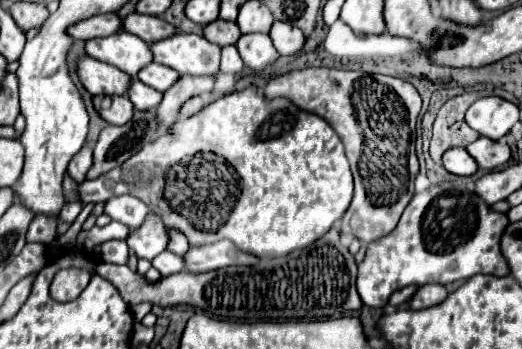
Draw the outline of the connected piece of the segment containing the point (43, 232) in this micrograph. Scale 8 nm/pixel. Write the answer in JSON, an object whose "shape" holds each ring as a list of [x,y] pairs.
{"shape":[[[32,219],[28,233],[26,233],[26,243],[52,243],[56,239],[56,219],[48,223],[48,219]]]}

